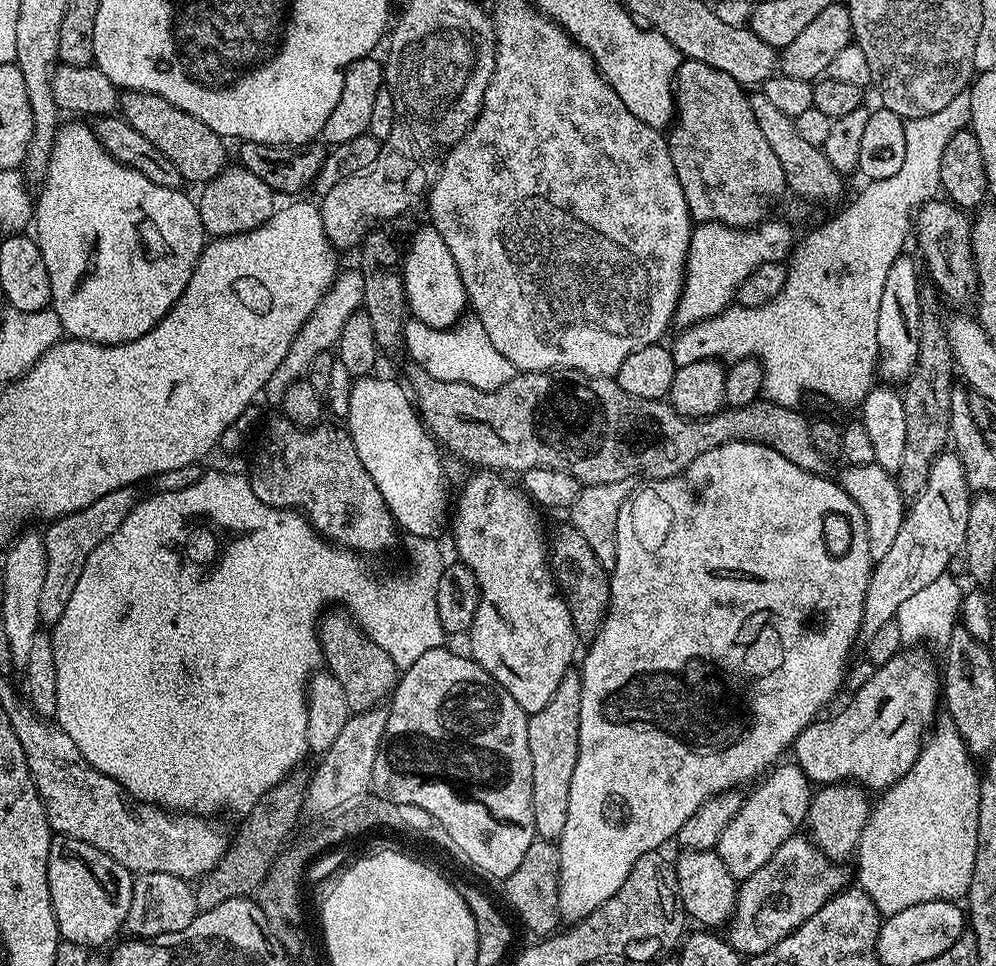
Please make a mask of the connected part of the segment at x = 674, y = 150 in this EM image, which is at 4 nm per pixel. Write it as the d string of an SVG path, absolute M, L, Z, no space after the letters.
M681 59L674 81L675 120L666 139L674 172L682 182L682 194L686 194L686 206L696 224L718 222L731 228L755 228L769 215L768 200L785 195L782 166L762 135L748 98L745 85L730 78L730 74L706 66L706 62Z

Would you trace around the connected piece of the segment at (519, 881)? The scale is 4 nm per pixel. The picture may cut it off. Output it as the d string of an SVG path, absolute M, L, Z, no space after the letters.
M539 838L530 842L522 862L502 881L504 896L516 916L537 937L543 938L557 931L561 923L560 907L558 906L558 886L560 885L560 846L559 843Z

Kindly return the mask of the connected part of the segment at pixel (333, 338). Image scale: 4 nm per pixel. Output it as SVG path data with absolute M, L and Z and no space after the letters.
M352 267L346 271L343 269L337 273L336 280L328 288L327 294L321 298L314 314L303 323L298 330L298 334L294 336L294 341L290 344L290 349L286 352L281 365L274 370L274 374L266 382L262 393L263 400L265 399L272 406L279 406L289 386L294 381L303 379L307 375L310 362L314 360L315 355L329 351L337 345L338 338L341 336L341 328L346 324L346 320L363 305L362 293L363 279L358 268Z

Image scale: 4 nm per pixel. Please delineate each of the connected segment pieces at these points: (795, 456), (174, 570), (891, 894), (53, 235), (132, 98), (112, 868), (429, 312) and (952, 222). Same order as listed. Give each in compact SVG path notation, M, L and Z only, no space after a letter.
M411 363L409 367L406 372L407 381L405 380L405 383L413 396L415 407L425 427L444 448L445 446L448 447L454 455L461 456L462 459L476 464L472 466L479 466L484 470L503 470L505 473L516 472L516 474L523 474L523 472L530 470L534 466L542 466L546 461L555 461L555 456L560 456L559 463L566 466L568 472L574 474L574 478L580 480L581 485L622 482L623 480L637 478L636 476L644 476L640 478L647 478L648 480L670 480L679 477L694 462L694 458L706 454L706 450L714 450L714 446L722 446L737 440L738 442L763 444L765 448L778 450L778 454L782 454L782 458L787 458L789 462L794 462L794 466L802 466L802 470L806 470L815 476L828 476L831 473L833 461L819 453L814 447L814 442L810 442L809 417L804 417L800 410L796 408L778 406L773 400L758 398L746 406L738 406L737 408L725 407L723 410L713 414L713 416L707 416L701 420L689 420L688 417L675 412L667 399L634 398L634 394L626 394L626 390L622 390L622 386L618 386L618 382L613 377L587 376L581 372L576 372L572 368L562 368L553 372L522 372L513 374L510 382L506 382L502 386L487 392L486 389L476 389L474 385L468 385L464 381L440 381L438 378L432 377L419 363Z
M208 470L205 471L202 479L194 482L194 486L186 486L186 490L156 492L151 495L146 497L145 500L143 497L133 508L131 514L128 515L126 522L122 522L122 526L118 526L118 530L114 530L114 534L110 534L110 538L106 538L106 542L99 544L84 559L82 574L78 574L76 583L72 585L70 602L64 604L64 612L54 625L56 665L58 666L58 706L56 707L54 720L55 723L60 725L60 729L63 732L70 734L70 739L74 741L74 746L78 746L78 750L82 750L82 758L86 758L86 762L90 762L90 766L94 766L94 770L114 778L114 782L121 784L137 800L145 800L147 804L157 804L159 808L165 810L187 812L189 814L213 814L212 812L220 812L223 808L247 810L254 806L254 802L258 802L258 798L262 798L262 794L266 794L266 790L278 786L278 782L282 782L286 777L292 775L294 769L299 765L296 763L303 756L307 757L309 755L308 743L306 742L306 718L308 717L306 685L311 680L312 673L317 671L322 664L318 621L325 609L329 606L339 606L341 609L346 610L348 615L359 624L360 629L371 640L378 642L378 646L382 646L382 650L386 650L386 654L390 654L390 658L398 670L414 666L414 662L418 662L418 658L422 658L422 654L426 654L426 650L434 650L445 643L446 633L442 622L438 618L438 578L442 578L446 567L446 559L444 560L439 546L435 544L437 542L435 539L416 538L411 541L413 543L412 565L409 566L408 573L405 576L388 576L385 580L379 580L374 573L368 572L368 564L364 561L367 559L361 553L351 552L348 548L341 548L339 544L333 544L332 541L324 539L303 514L293 509L266 506L266 502L262 502L262 498L258 498L258 494L254 494L249 477L247 475L239 476L236 472L212 472L212 470Z
M947 718L937 719L930 735L923 741L914 766L877 799L881 800L877 802L876 808L874 804L869 811L868 822L860 835L858 886L868 895L870 902L874 902L881 917L898 914L898 910L906 910L906 906L918 906L918 902L956 902L967 897L978 850L980 777L977 761L969 754L954 722Z
M66 122L61 123L56 132L56 137L54 138L53 144L53 152L50 154L48 168L45 170L42 177L42 183L44 183L44 185L42 185L40 188L40 197L37 195L34 200L34 230L36 228L36 232L34 231L34 239L37 246L42 250L42 262L46 262L46 274L50 274L50 290L52 291L52 302L50 307L54 315L56 315L62 322L65 333L67 333L67 335L74 340L89 340L90 342L98 342L99 344L125 344L131 340L142 338L146 333L149 332L149 330L152 329L153 326L159 322L160 319L166 315L166 313L172 309L172 307L176 305L178 298L182 294L182 290L186 290L186 282L190 282L190 278L194 274L194 266L198 262L200 251L204 249L204 245L206 243L206 233L204 227L202 226L202 222L200 221L200 210L197 201L193 199L193 197L191 200L191 198L184 193L184 190L181 190L180 188L158 186L154 182L150 182L150 178L145 178L142 174L138 174L138 170L127 168L125 164L115 160L114 157L101 146L101 144L98 142L95 131L93 131L89 125L88 128L86 125L84 125L87 123L76 123L80 124L66 124Z
M128 90L119 97L118 108L121 116L134 130L138 130L144 138L150 139L164 157L174 162L183 181L205 184L227 167L227 143L223 137L210 130L200 119L179 110L160 95Z
M53 835L48 859L48 885L61 937L78 942L89 950L95 949L95 944L106 943L119 928L125 927L133 879L133 873L114 862L110 854L102 854L102 850L78 842L78 838Z
M424 222L413 234L408 252L406 248L402 256L402 275L408 311L426 326L451 329L465 315L469 302L462 286L462 274L458 274L458 262L454 262L454 254L450 254L442 234L438 234L432 223Z
M944 198L927 200L925 204L919 205L914 213L914 244L915 240L924 255L929 278L940 287L939 295L944 295L952 304L971 305L976 298L976 263L972 253L972 220L969 213Z

